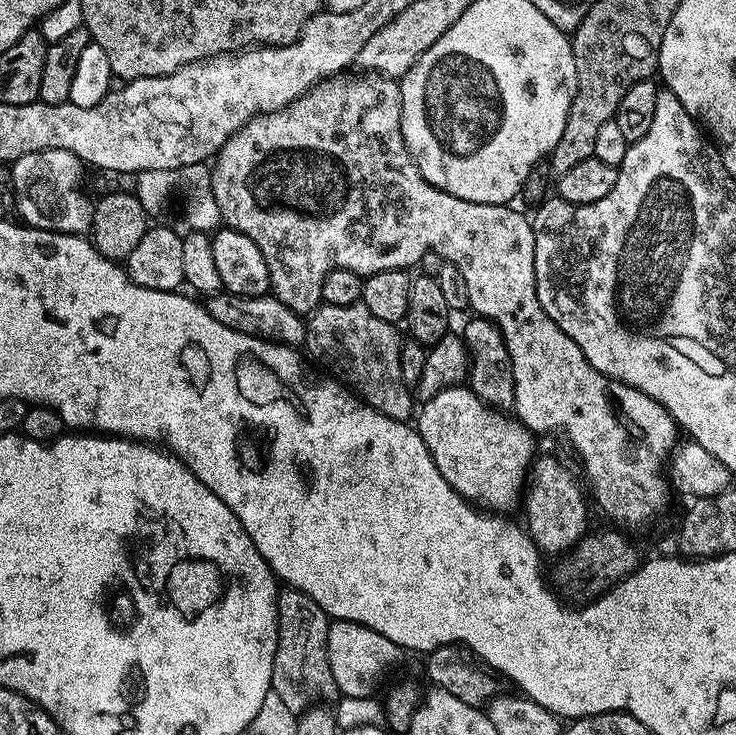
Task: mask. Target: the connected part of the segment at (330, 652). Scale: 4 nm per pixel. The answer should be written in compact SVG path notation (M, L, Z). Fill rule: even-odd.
M335 620L327 632L327 660L334 676L337 691L347 699L369 699L375 695L378 680L390 669L396 667L404 656L404 650L390 638L383 637L376 630L360 623Z

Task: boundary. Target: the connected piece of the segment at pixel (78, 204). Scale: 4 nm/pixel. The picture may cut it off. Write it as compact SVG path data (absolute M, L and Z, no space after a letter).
M38 150L22 154L11 161L14 208L20 211L19 219L27 227L51 232L75 232L84 234L92 226L93 201L84 197L80 179L85 165L70 150Z

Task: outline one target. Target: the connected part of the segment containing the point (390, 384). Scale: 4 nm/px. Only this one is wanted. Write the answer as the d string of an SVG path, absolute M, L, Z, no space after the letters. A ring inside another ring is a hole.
M363 302L350 306L321 303L306 320L306 348L312 351L314 359L321 360L329 368L325 369L335 379L351 388L364 403L386 414L386 418L408 422L414 416L414 396L410 385L402 378L402 336L396 331L397 325L374 318Z

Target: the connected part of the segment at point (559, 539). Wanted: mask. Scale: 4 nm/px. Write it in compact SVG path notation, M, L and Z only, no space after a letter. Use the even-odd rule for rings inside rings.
M537 455L532 461L530 479L522 497L522 509L528 519L526 531L545 557L571 553L583 536L589 535L588 504L576 476L560 460ZM564 552L564 553L563 553Z

